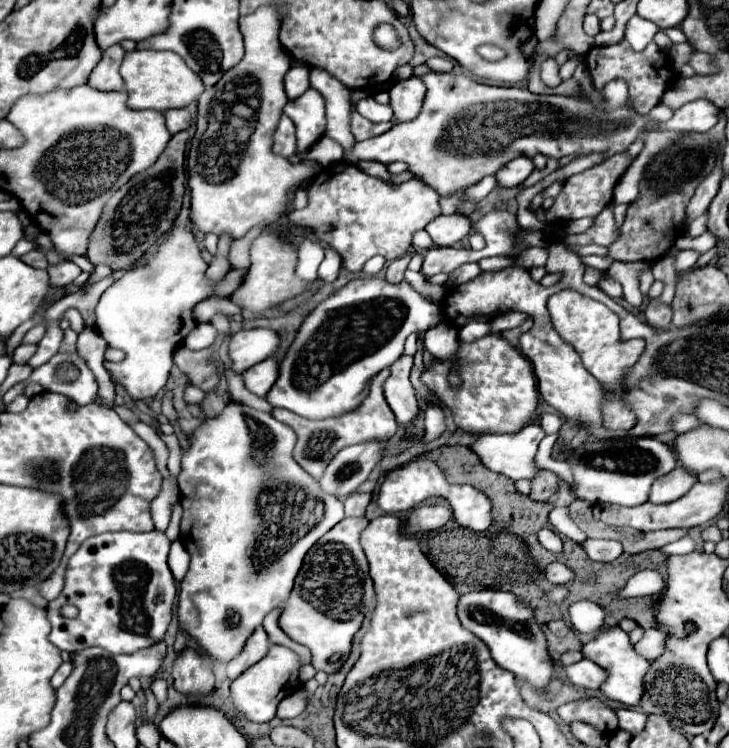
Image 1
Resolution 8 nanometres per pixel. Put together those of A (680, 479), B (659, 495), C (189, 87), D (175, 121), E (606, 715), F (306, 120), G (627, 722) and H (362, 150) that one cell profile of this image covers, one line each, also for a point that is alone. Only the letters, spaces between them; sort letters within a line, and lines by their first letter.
A B
C
D
E
F
G
H

